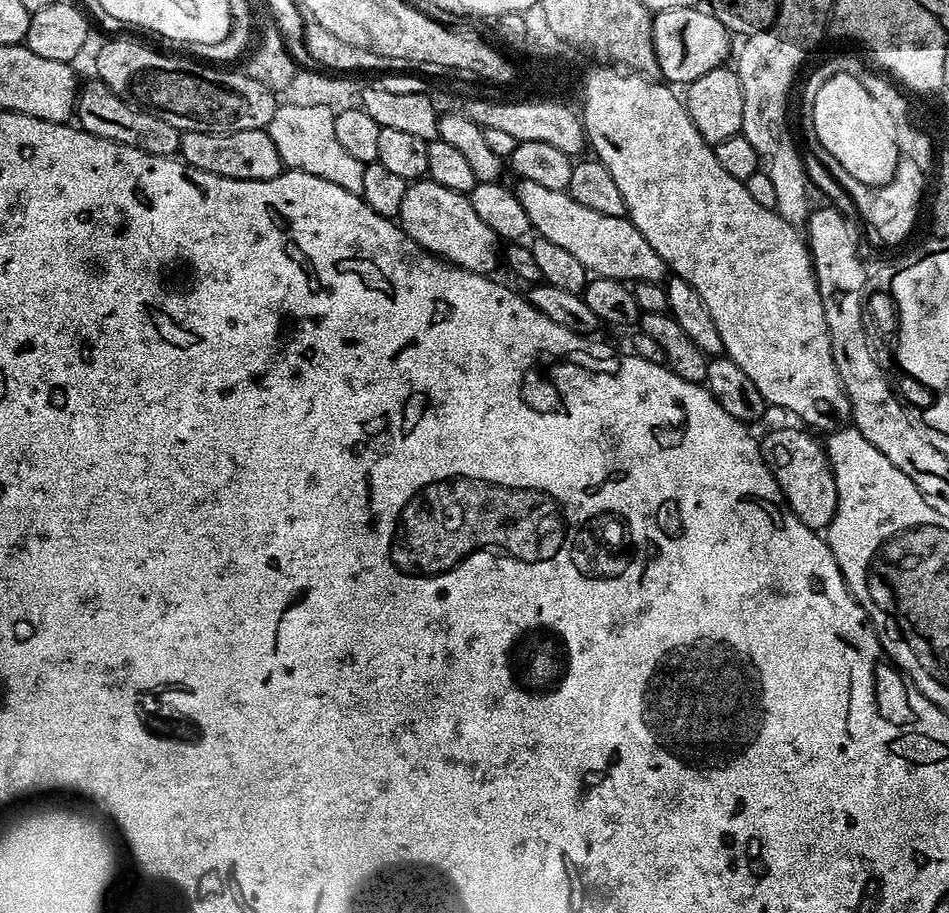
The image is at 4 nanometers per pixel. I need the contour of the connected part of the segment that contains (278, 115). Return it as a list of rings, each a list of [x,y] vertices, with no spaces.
[[[284,102],[277,107],[274,118],[268,123],[266,131],[270,134],[274,146],[278,146],[278,154],[282,158],[285,169],[326,178],[326,182],[334,182],[334,186],[342,186],[342,190],[359,194],[362,190],[365,164],[358,162],[358,158],[354,158],[338,142],[338,134],[334,134],[335,121],[336,112],[326,106],[294,106]]]

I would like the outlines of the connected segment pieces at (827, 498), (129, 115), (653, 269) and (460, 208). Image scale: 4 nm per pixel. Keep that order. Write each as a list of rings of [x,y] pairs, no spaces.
[[[800,428],[774,429],[765,440],[759,441],[760,455],[764,458],[764,465],[772,471],[772,477],[778,482],[789,510],[806,527],[824,530],[836,513],[836,476],[828,464],[825,445],[821,441],[819,444],[812,437],[815,435],[811,431]]]
[[[89,78],[86,82],[84,80],[79,85],[74,116],[79,127],[83,128],[85,132],[119,144],[134,146],[146,154],[175,157],[180,151],[182,132],[179,129],[164,122],[162,118],[154,118],[154,114],[139,112],[134,106],[130,106],[125,100],[118,98],[118,94],[114,94],[101,80],[95,78]]]
[[[517,179],[514,191],[518,202],[522,202],[522,210],[526,210],[526,218],[530,218],[536,236],[546,238],[562,246],[593,277],[605,276],[611,280],[639,282],[642,280],[665,279],[666,265],[663,258],[642,238],[642,234],[624,216],[598,214],[598,210],[590,210],[590,206],[582,206],[582,202],[574,202],[567,190],[546,190],[538,182]]]
[[[421,178],[409,183],[402,197],[398,223],[414,243],[449,264],[456,264],[471,272],[492,274],[495,273],[496,263],[499,260],[501,263],[502,248],[499,248],[498,238],[494,230],[490,230],[490,226],[486,226],[486,222],[474,214],[474,206],[467,195],[446,190],[446,186],[438,186],[438,182],[433,180]]]

